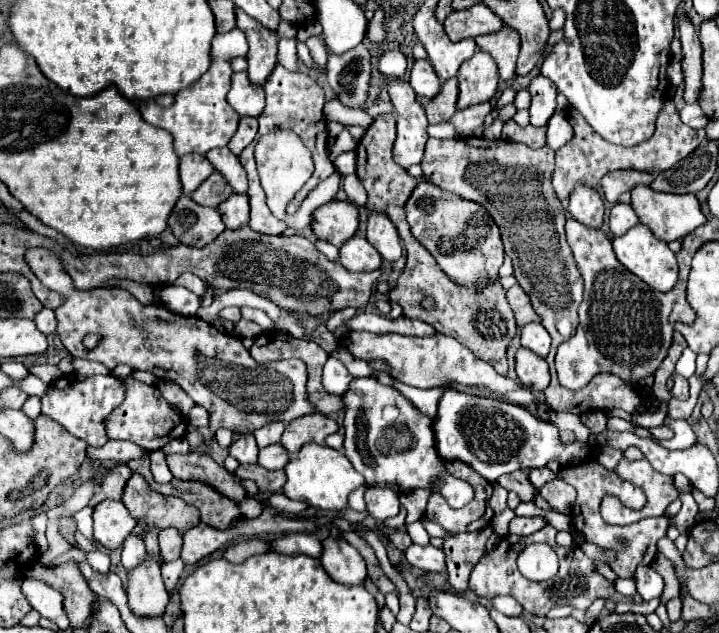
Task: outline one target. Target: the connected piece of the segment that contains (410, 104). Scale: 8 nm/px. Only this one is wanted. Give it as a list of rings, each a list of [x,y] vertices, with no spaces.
[[[394,79],[388,85],[390,99],[396,109],[396,125],[398,125],[398,137],[392,149],[394,161],[408,169],[410,165],[418,165],[424,155],[424,145],[428,139],[426,133],[426,115],[422,105],[416,103],[414,89],[400,79]]]

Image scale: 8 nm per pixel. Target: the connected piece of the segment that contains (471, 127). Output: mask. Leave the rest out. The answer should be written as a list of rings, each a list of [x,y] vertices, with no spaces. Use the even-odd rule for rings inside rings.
[[[480,103],[480,105],[472,105],[468,109],[458,109],[450,123],[454,125],[454,129],[458,131],[458,135],[462,137],[470,137],[474,135],[474,131],[484,123],[484,117],[492,111],[490,103]]]

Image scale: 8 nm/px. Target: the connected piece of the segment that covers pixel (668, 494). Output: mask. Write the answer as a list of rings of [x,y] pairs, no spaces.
[[[622,457],[614,473],[624,481],[630,481],[632,485],[642,487],[642,491],[648,497],[648,503],[642,507],[642,511],[636,511],[632,515],[634,521],[640,521],[646,517],[662,517],[666,507],[678,497],[674,479],[664,473],[658,473],[646,459],[628,461],[626,457]]]

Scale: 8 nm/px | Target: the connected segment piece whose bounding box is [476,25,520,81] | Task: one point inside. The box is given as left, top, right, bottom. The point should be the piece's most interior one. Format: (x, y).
(503, 45)

